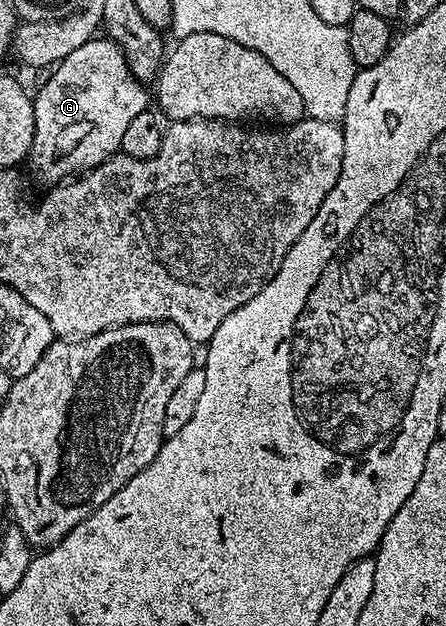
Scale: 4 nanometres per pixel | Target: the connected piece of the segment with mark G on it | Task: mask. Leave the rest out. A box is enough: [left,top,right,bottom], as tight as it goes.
[28,36,148,184]

